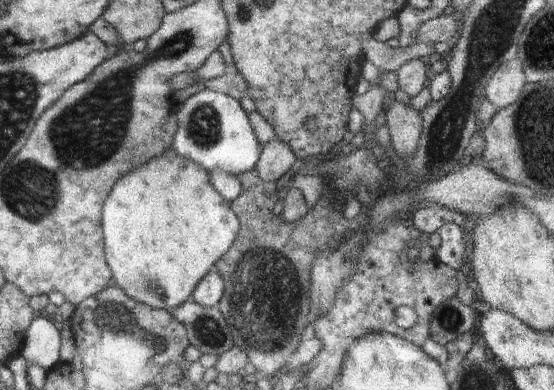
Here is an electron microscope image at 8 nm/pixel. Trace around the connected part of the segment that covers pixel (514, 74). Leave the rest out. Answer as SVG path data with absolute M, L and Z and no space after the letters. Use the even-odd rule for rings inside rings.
M518 59L502 62L500 68L492 74L485 88L485 96L497 109L506 108L518 100L520 90L526 83L522 64Z

